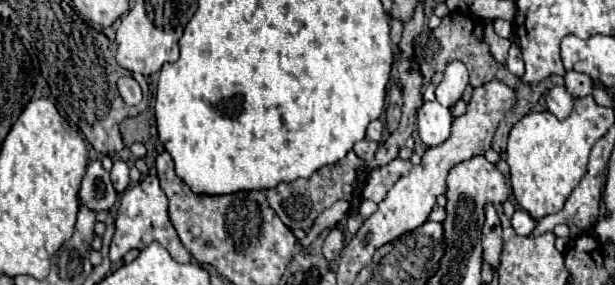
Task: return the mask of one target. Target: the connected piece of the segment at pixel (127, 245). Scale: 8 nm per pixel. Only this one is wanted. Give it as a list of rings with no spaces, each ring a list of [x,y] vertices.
[[[146,175],[140,183],[128,187],[122,193],[114,225],[116,225],[116,231],[114,231],[114,239],[110,243],[110,261],[120,261],[130,249],[142,249],[152,241],[162,243],[178,263],[192,261],[192,255],[182,245],[176,229],[172,227],[170,219],[168,219],[168,201],[166,201],[164,191],[160,189],[156,175]]]

